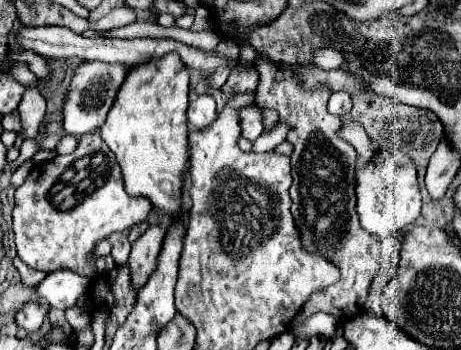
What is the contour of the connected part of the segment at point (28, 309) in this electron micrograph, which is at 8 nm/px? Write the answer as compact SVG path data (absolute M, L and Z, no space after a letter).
M26 301L26 303L20 307L20 311L16 313L16 323L18 323L22 329L26 329L28 333L38 331L38 329L42 327L44 319L48 317L48 311L50 311L48 305L42 305L42 303L38 303L38 301Z

